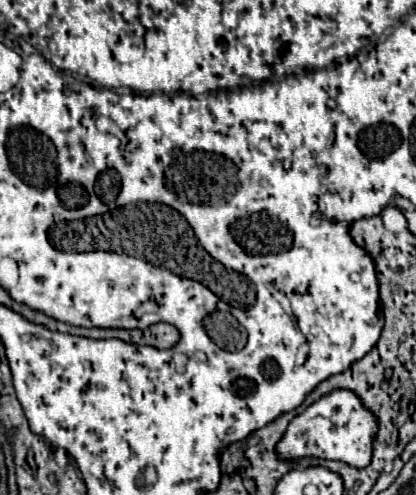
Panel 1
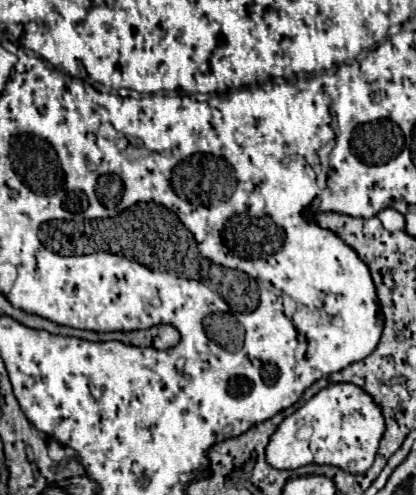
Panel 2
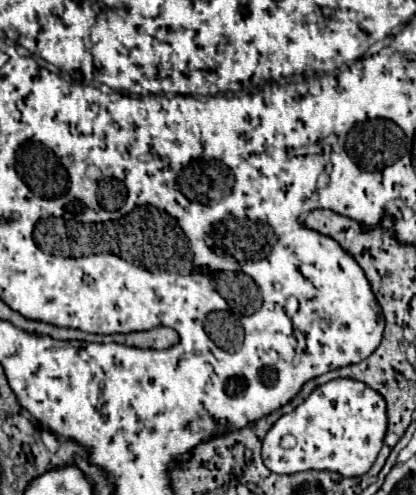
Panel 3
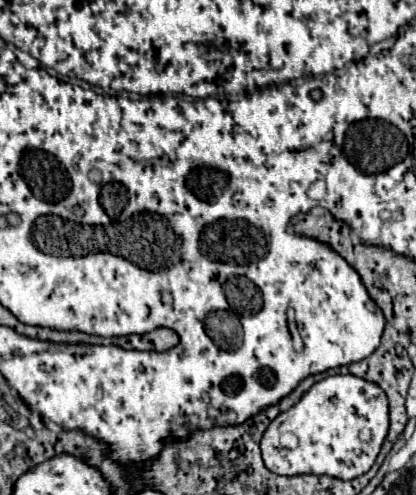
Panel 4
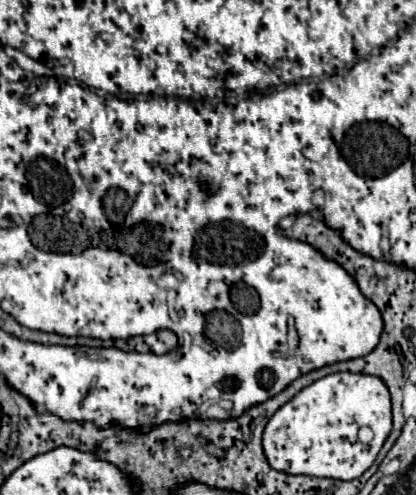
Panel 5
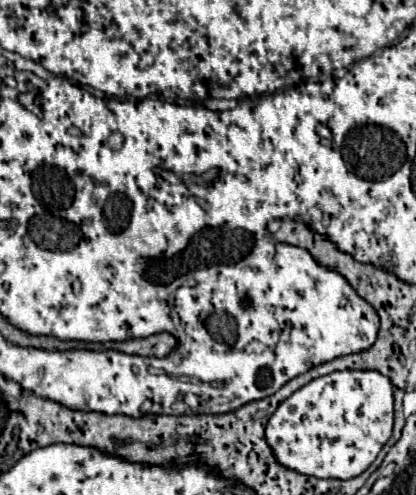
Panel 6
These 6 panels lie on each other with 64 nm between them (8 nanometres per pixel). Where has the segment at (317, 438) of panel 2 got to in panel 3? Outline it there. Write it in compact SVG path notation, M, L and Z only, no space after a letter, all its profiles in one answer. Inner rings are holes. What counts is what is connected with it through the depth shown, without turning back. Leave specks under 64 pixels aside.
M336 378L316 386L300 406L274 422L262 440L262 460L266 468L276 474L328 470L346 478L356 478L372 468L382 448L386 426L386 404L376 390L352 378ZM286 434L296 438L296 446L290 450L280 446L280 438Z

